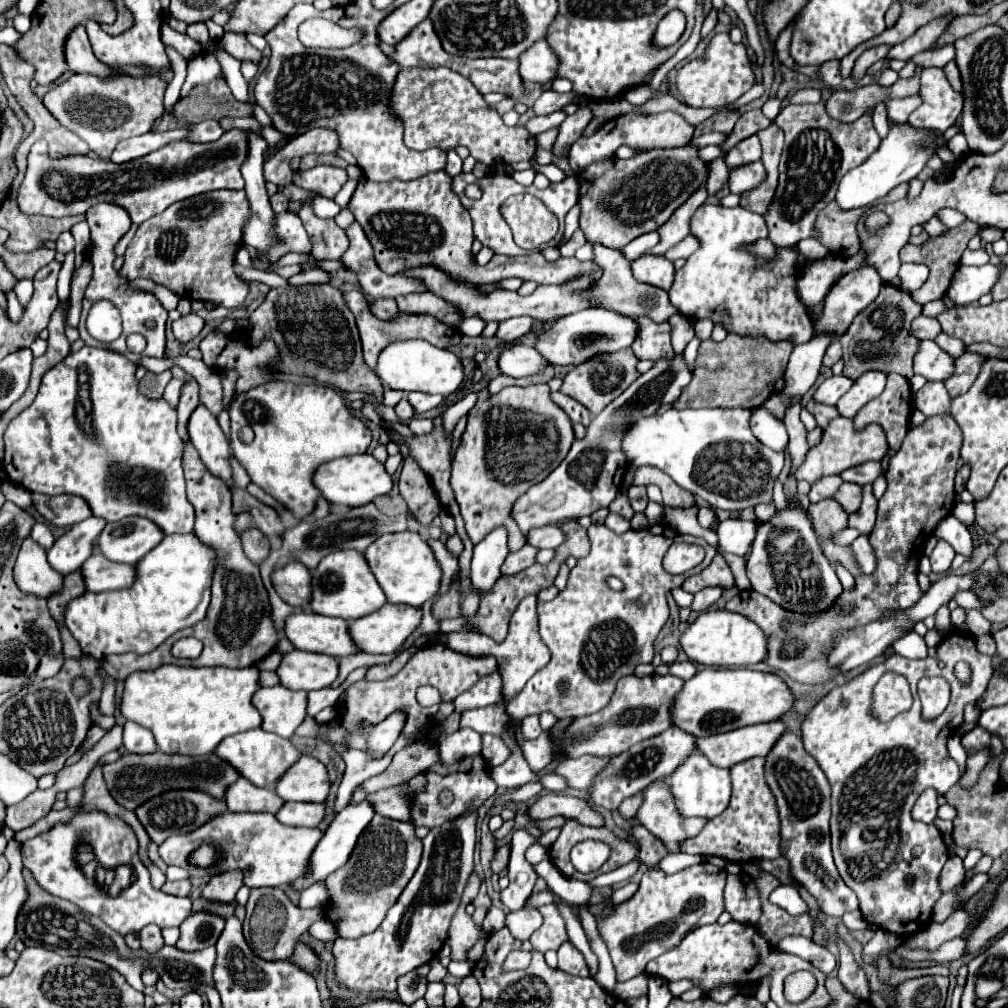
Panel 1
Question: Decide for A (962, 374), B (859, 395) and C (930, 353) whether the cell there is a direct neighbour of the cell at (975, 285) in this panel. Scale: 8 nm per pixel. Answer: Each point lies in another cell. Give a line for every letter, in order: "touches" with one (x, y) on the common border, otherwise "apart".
A: apart
B: apart
C: apart

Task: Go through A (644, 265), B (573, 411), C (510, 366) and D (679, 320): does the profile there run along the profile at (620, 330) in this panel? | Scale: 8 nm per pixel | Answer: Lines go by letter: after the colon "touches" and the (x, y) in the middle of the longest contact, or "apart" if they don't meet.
A: apart
B: apart
C: touches (538, 352)
D: apart

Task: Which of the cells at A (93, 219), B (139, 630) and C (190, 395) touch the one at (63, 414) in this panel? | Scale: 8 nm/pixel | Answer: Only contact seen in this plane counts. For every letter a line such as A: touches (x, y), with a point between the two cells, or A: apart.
A: touches (112, 350)
B: touches (178, 533)
C: touches (177, 427)

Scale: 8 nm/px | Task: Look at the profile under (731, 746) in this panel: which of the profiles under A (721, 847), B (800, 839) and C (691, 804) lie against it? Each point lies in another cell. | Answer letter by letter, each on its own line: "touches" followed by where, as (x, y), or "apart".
A: touches (745, 760)
B: touches (775, 741)
C: touches (710, 761)

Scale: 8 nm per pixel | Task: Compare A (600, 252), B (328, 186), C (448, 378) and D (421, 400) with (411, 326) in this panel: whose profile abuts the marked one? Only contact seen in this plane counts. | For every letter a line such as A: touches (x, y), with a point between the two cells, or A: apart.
A: apart
B: apart
C: touches (408, 338)
D: apart

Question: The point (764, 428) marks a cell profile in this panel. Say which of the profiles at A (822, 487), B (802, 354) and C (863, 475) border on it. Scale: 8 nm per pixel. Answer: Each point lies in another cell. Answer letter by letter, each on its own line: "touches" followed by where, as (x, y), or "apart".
A: apart
B: touches (771, 415)
C: apart

